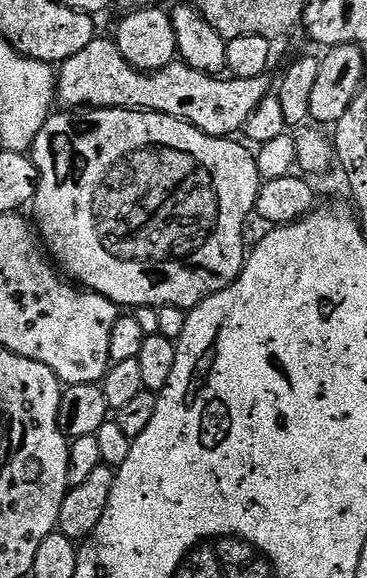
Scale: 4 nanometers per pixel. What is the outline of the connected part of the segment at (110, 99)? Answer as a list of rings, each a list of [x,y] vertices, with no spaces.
[[[102,35],[95,36],[84,51],[72,55],[72,59],[62,62],[56,69],[56,101],[59,106],[70,111],[85,111],[88,109],[140,109],[148,113],[163,113],[169,117],[179,117],[192,127],[204,131],[209,137],[230,137],[245,130],[250,117],[260,107],[271,92],[272,85],[266,77],[256,79],[240,79],[227,76],[226,81],[218,75],[202,73],[192,66],[186,65],[181,59],[174,60],[168,67],[147,71],[138,69],[124,59],[113,40],[105,41]]]

